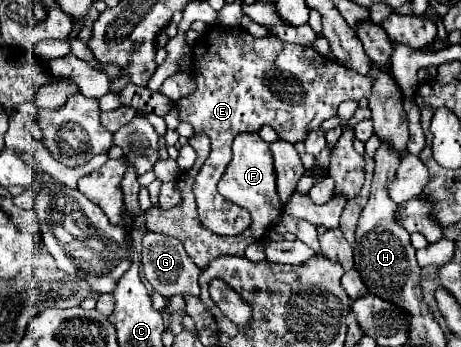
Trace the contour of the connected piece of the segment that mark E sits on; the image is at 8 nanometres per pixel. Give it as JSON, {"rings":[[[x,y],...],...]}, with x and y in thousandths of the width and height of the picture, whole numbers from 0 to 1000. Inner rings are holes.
{"rings":[[[460,72],[425,112],[416,135],[416,199],[421,199],[425,256],[408,280],[390,285],[382,297],[382,314],[386,314],[390,349],[408,349],[425,383],[443,383],[460,406],[460,441],[438,476],[434,499],[425,504],[421,562],[425,562],[425,591],[430,591],[430,620],[438,648],[473,677],[521,677],[547,643],[542,614],[534,602],[486,573],[469,545],[469,527],[486,504],[486,487],[495,481],[495,464],[503,452],[499,424],[512,383],[564,378],[568,360],[586,360],[603,383],[603,395],[616,406],[629,406],[629,412],[659,406],[677,372],[694,366],[707,343],[729,331],[733,303],[742,291],[759,291],[759,285],[781,291],[785,280],[798,280],[803,245],[807,245],[807,228],[746,193],[742,182],[729,182],[703,159],[690,159],[677,135],[616,124],[603,107],[555,112],[525,78],[486,78],[486,72]]]}

